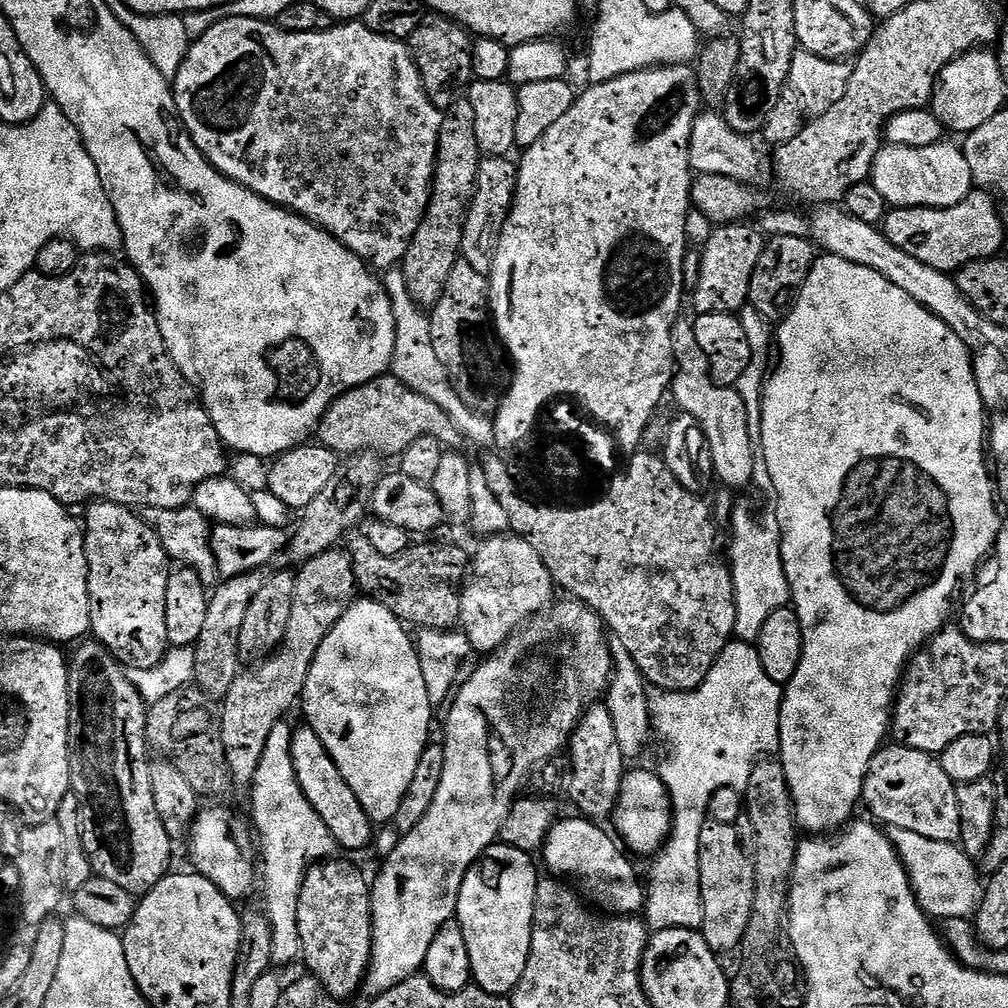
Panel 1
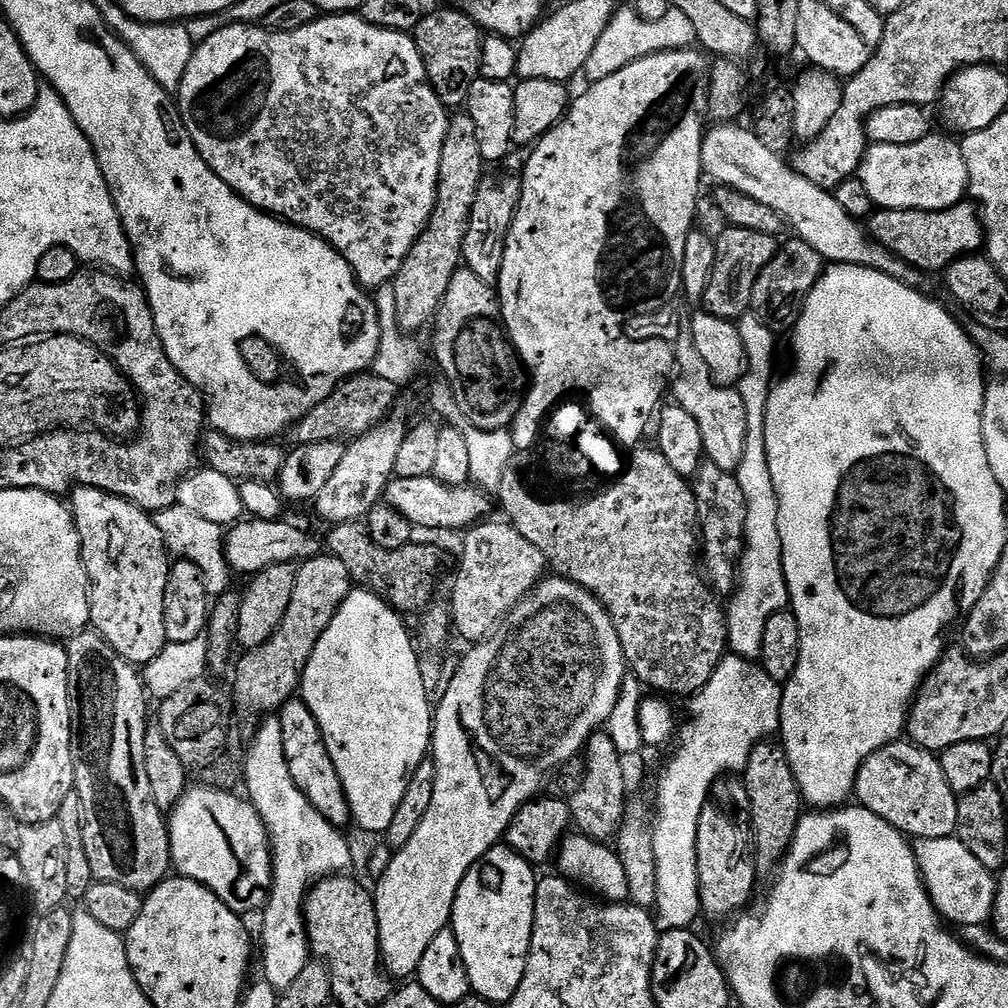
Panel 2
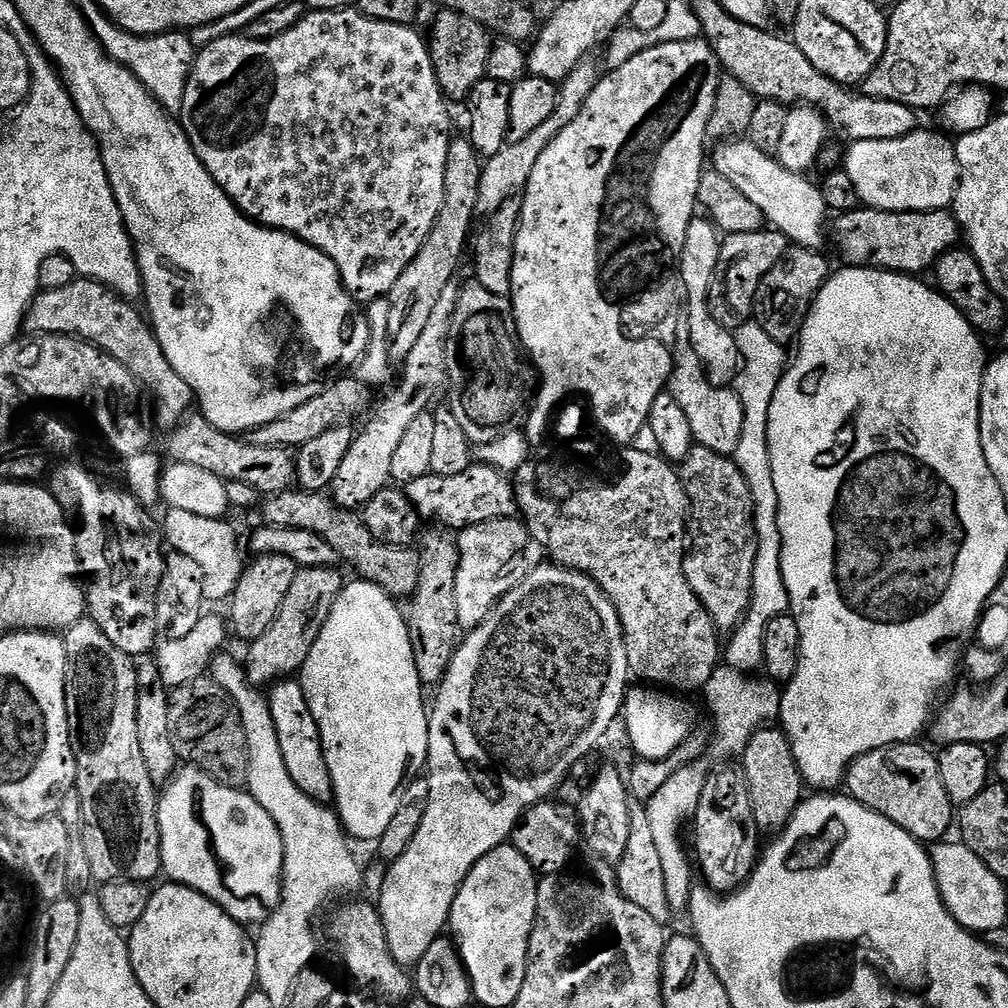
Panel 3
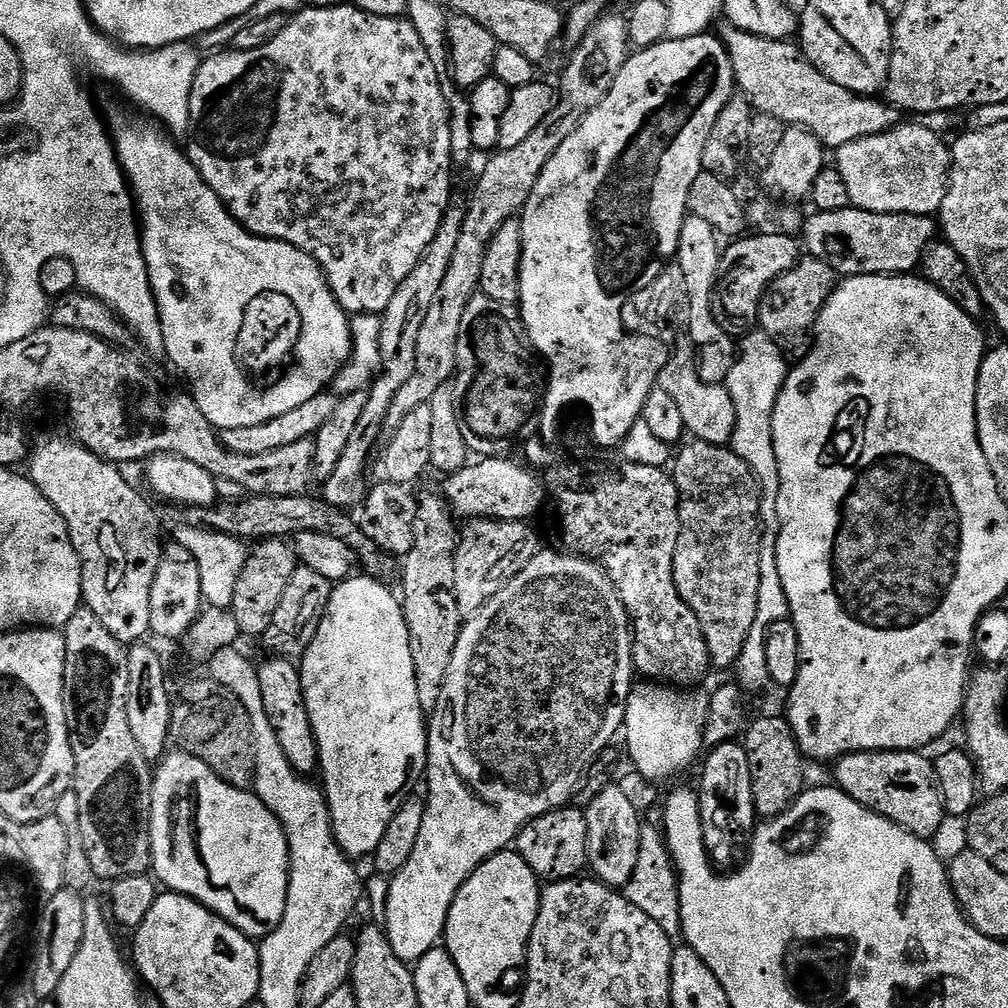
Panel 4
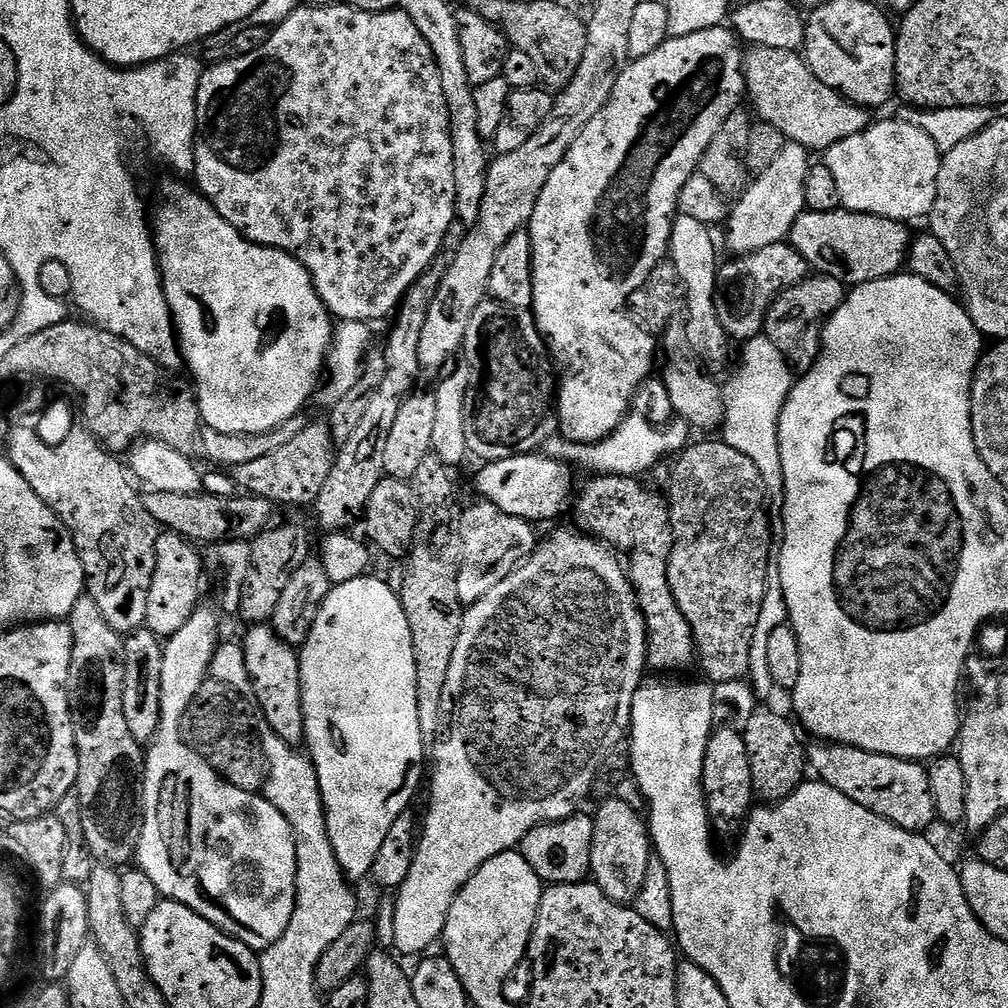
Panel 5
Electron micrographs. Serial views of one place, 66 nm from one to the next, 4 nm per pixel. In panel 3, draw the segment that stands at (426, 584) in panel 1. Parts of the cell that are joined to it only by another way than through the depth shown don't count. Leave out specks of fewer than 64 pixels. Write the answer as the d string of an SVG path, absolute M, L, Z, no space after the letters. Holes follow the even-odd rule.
M303 490L278 492L275 496L267 497L263 501L263 504L263 523L267 527L310 530L310 534L318 534L322 538L326 538L326 542L330 542L330 546L334 546L334 550L340 556L341 561L345 565L347 563L352 564L353 570L356 571L355 575L359 579L366 580L368 583L378 586L384 593L393 598L401 598L400 596L408 598L415 593L418 578L420 577L419 551L413 550L411 547L391 548L382 542L378 542L378 538L374 538L374 534L370 534L370 530L366 530L363 519L355 511L339 508L324 492L306 492Z

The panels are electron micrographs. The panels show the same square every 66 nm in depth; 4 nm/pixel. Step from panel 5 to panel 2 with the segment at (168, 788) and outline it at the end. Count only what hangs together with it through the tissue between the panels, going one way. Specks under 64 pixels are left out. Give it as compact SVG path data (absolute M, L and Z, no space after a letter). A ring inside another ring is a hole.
M189 787L167 817L172 862L175 871L180 871L177 873L183 879L206 886L218 894L218 898L222 898L230 910L241 914L259 913L267 906L272 889L272 843L268 840L266 826L251 800L236 794L235 791L223 788Z

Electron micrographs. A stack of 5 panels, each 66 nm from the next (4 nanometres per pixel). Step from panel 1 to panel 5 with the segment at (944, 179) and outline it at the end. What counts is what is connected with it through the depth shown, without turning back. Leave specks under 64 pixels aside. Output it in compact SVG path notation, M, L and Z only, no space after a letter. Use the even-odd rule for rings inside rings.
M908 118L875 121L866 131L842 139L841 142L828 148L824 154L824 163L834 175L841 207L845 211L870 213L904 223L913 222L912 220L923 221L931 212L936 201L941 159L942 153L934 142L934 138L930 138L926 130L914 126Z

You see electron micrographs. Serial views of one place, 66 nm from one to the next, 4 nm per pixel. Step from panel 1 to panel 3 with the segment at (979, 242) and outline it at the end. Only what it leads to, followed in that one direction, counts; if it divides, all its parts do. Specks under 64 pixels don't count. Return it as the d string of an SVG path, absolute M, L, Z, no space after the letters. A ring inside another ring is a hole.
M861 206L854 212L837 215L830 224L830 240L836 243L845 265L873 267L901 274L924 274L940 255L961 243L960 224L951 211L887 212Z

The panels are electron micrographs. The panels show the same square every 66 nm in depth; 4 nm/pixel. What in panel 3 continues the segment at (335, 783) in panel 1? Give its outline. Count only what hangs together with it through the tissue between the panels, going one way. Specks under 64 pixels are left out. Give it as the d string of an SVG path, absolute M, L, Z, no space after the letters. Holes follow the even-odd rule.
M299 679L277 680L271 685L266 699L274 718L274 730L278 730L278 746L282 750L282 759L286 762L286 770L290 770L290 778L294 778L294 786L298 786L298 790L302 790L319 804L331 805L334 800L332 779L322 750L318 722L314 722L314 714L310 714L310 706L306 702L306 694Z

